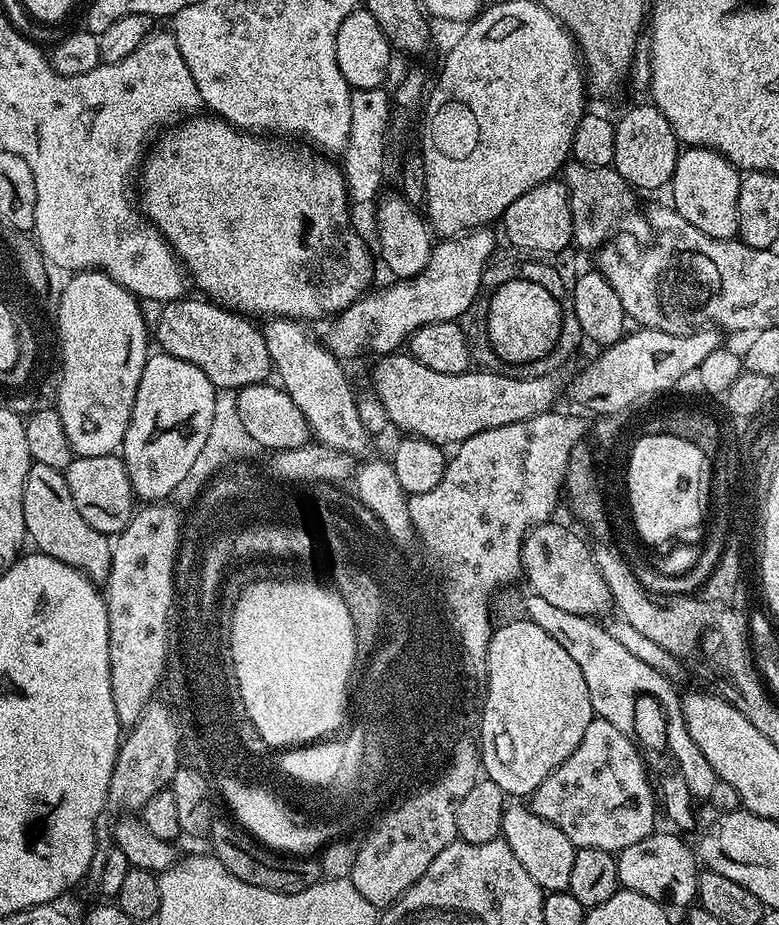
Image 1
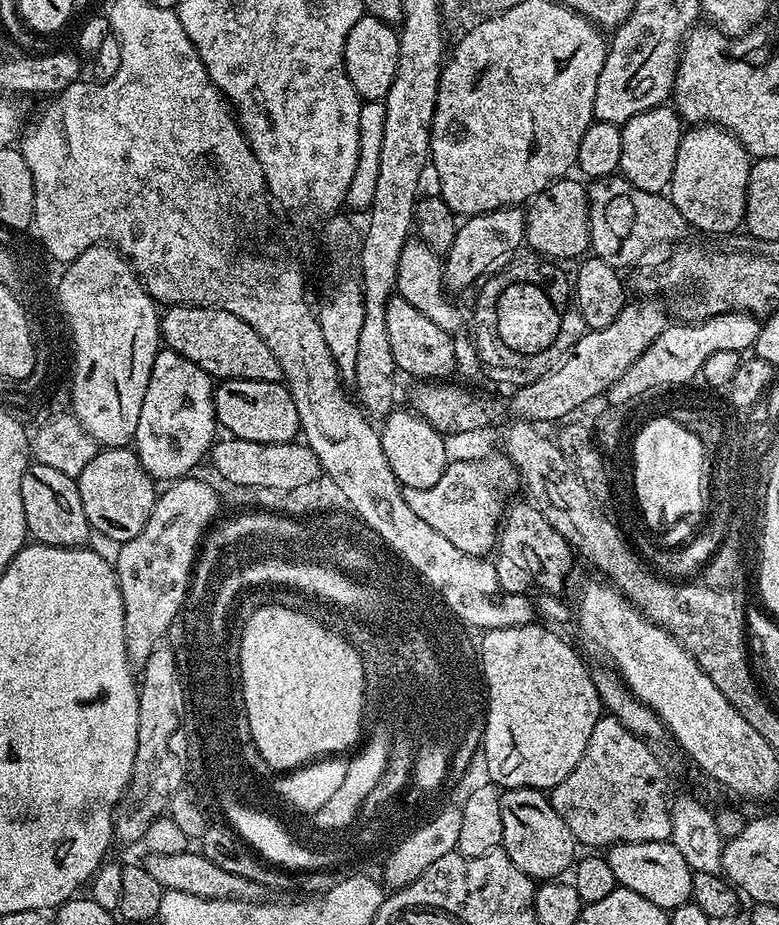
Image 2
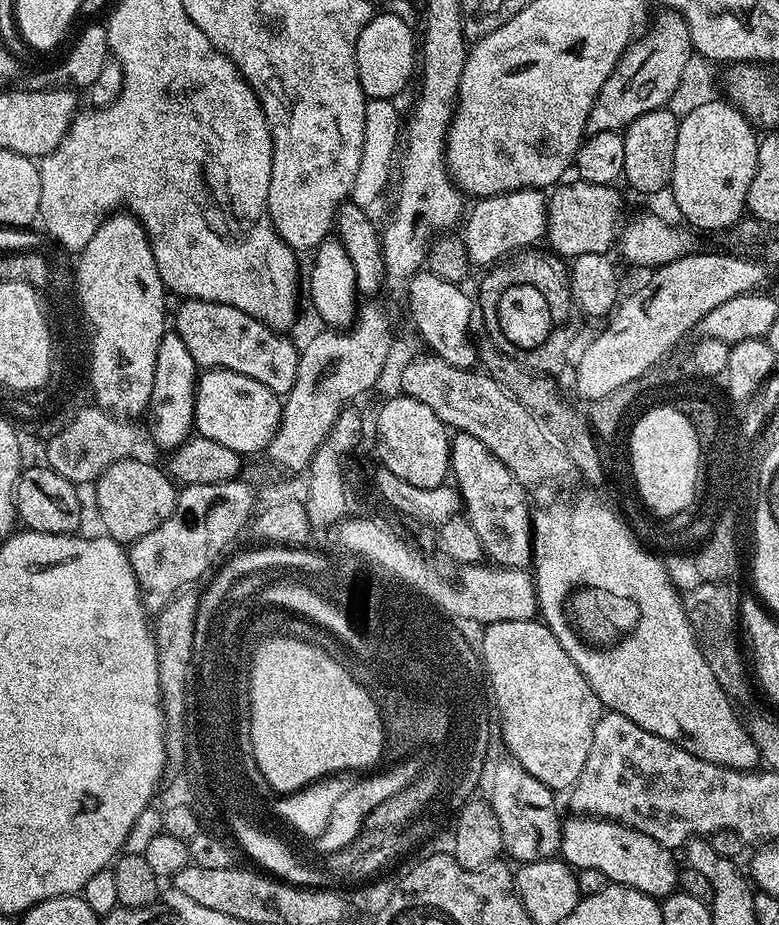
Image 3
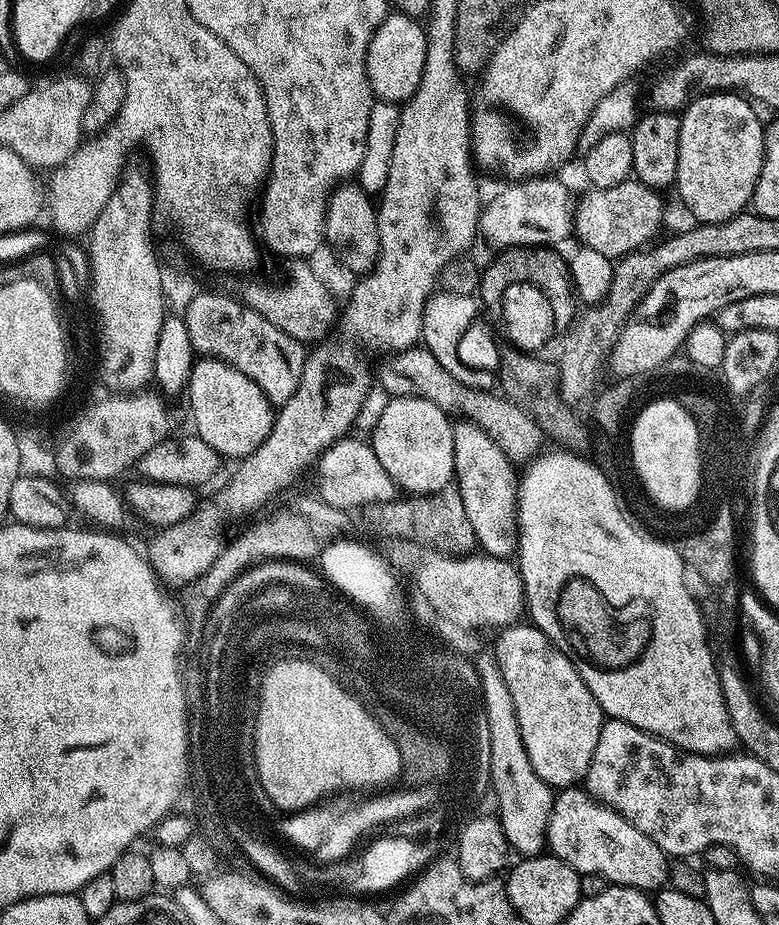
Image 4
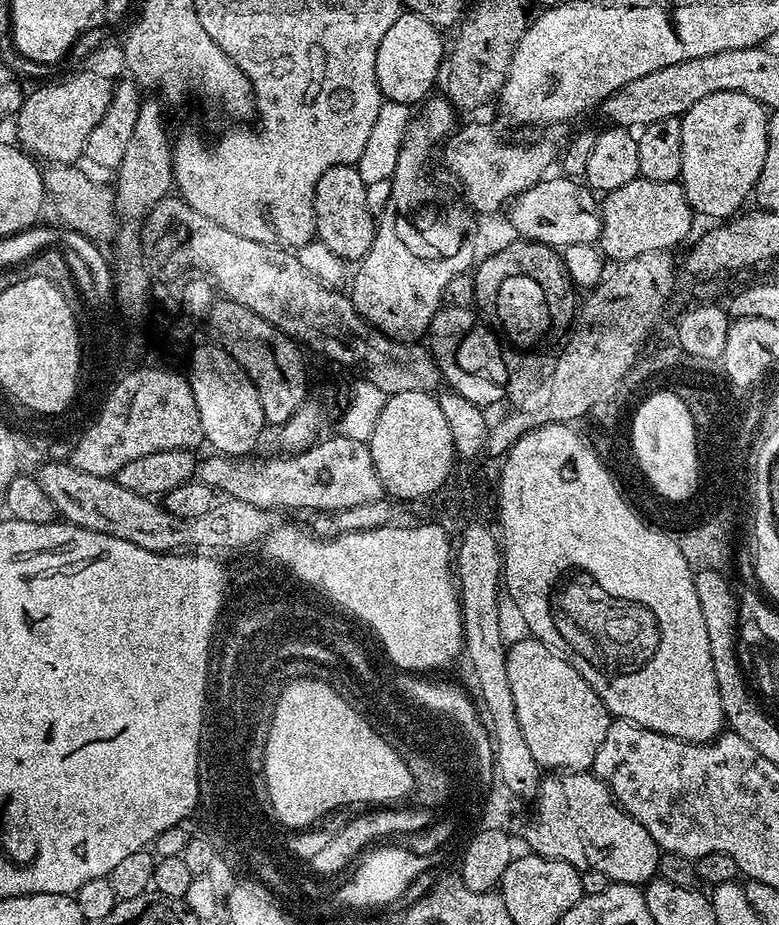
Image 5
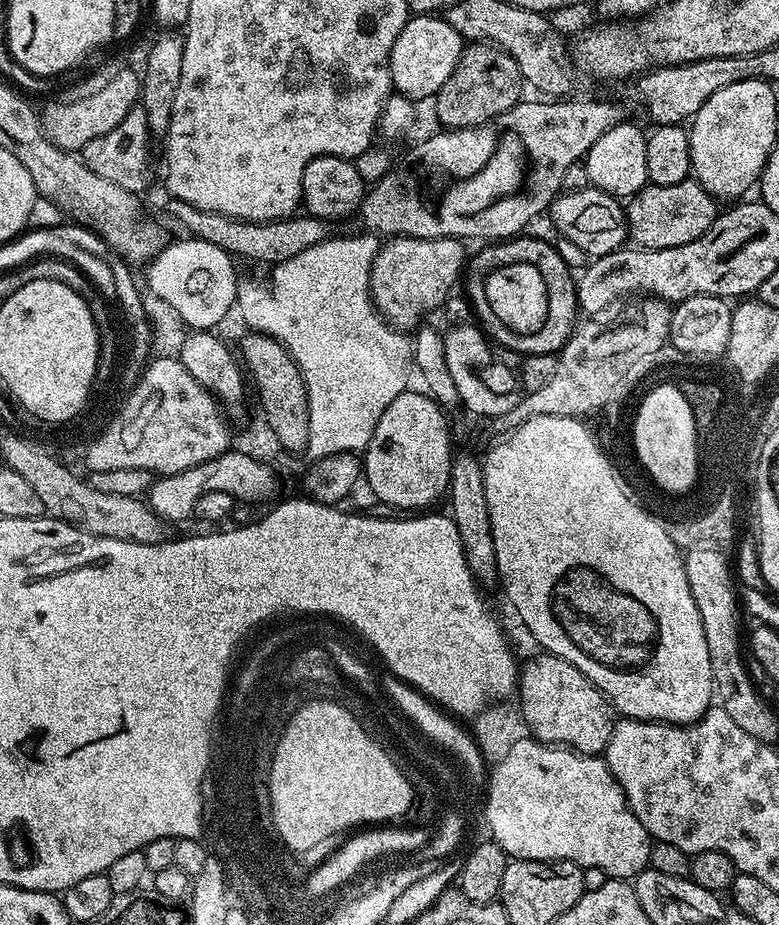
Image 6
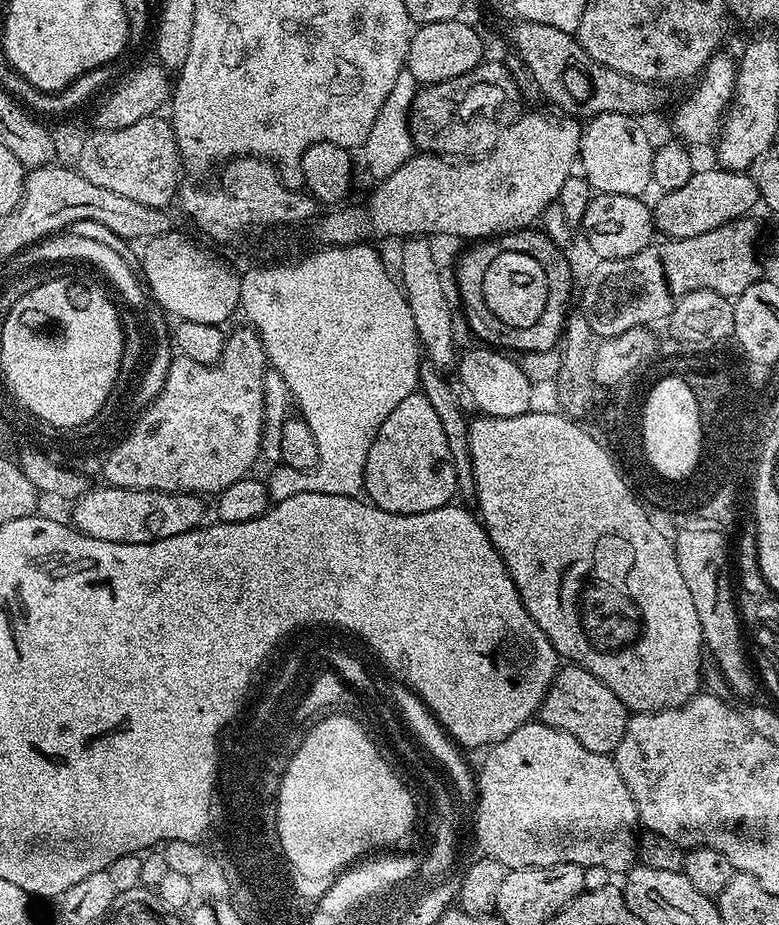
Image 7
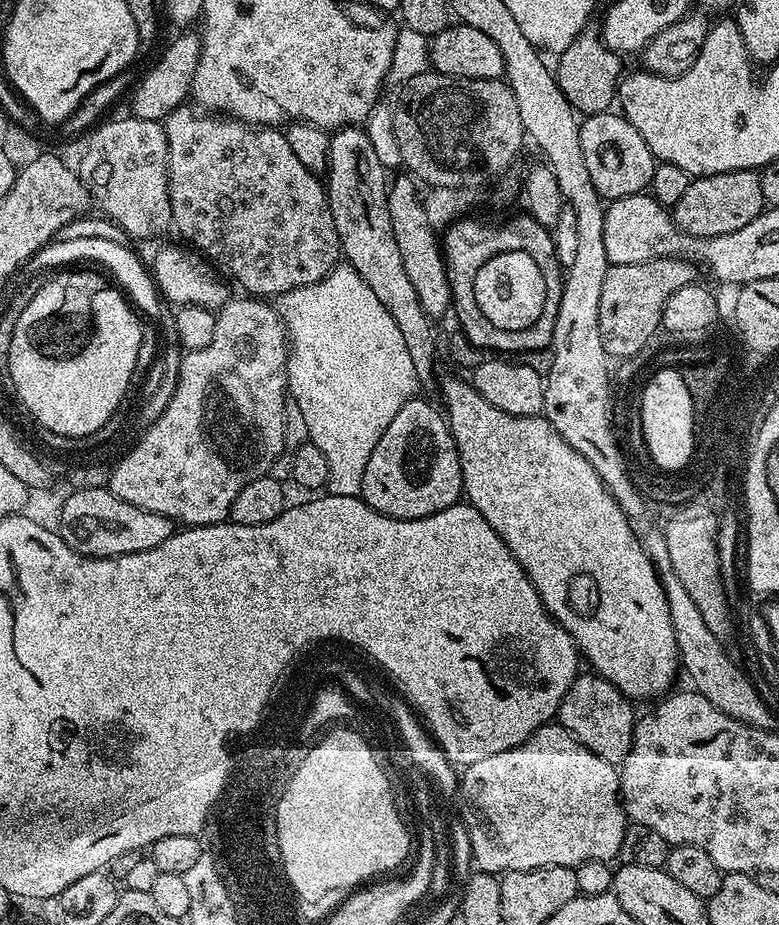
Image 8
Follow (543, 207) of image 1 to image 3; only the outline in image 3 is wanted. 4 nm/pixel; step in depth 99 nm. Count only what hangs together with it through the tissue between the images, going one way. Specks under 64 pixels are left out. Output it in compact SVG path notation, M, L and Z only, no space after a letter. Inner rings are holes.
M579 178L573 181L573 184L561 183L551 193L553 196L547 197L547 243L552 243L549 244L551 251L565 258L575 258L582 254L605 254L611 244L613 247L617 243L618 233L622 228L619 187L611 184L591 184Z

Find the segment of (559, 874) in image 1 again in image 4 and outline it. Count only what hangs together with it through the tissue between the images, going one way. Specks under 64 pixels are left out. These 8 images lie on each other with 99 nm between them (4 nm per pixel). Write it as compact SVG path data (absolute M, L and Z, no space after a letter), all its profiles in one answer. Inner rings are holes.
M477 651L475 665L490 730L490 786L498 796L498 819L513 851L518 850L518 854L525 857L539 855L546 846L549 814L555 800L553 789L538 777L526 754L518 714L514 710L514 698L510 698L510 686L506 686L506 678L502 678L495 655L491 651Z

